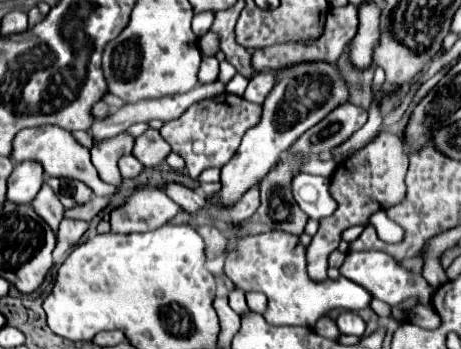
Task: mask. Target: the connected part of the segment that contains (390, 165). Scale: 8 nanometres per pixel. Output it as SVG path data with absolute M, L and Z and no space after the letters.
M381 132L369 146L355 152L347 158L345 164L337 166L331 178L331 192L337 200L337 212L325 220L319 220L319 232L313 236L307 248L307 272L313 280L326 280L328 256L339 246L341 232L349 226L367 224L369 216L377 210L387 210L393 204L401 202L405 196L405 172L407 172L407 154L401 140L391 132Z

